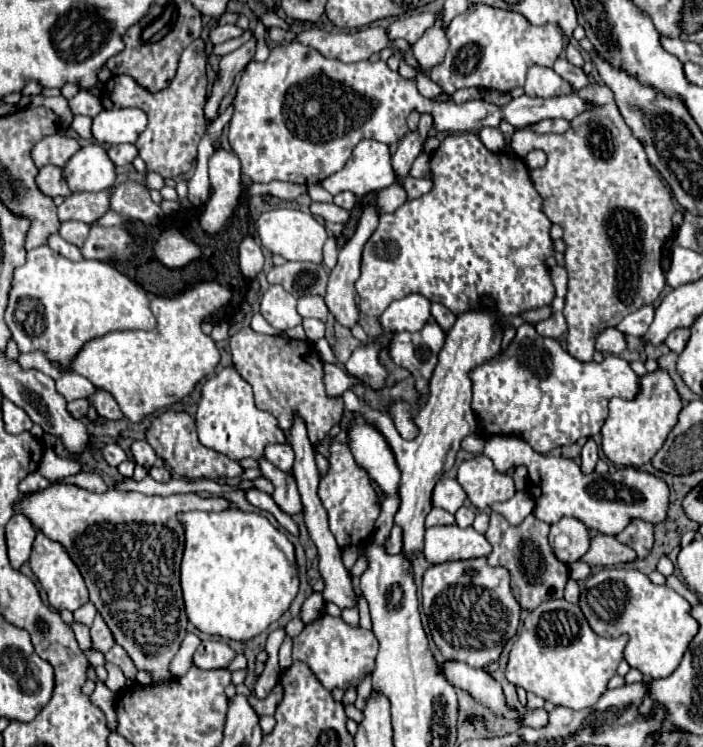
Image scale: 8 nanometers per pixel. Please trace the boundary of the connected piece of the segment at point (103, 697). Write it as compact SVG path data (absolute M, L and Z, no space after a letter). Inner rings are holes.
M95 681L95 691L91 695L91 701L103 709L107 723L111 727L111 731L115 731L117 725L117 715L115 715L115 693L107 689L107 685L103 681Z

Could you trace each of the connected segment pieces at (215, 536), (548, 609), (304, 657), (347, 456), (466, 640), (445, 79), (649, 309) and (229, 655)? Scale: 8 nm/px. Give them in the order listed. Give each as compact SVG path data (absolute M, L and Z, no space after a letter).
M223 509L223 511L187 511L179 513L185 527L185 549L181 561L181 589L189 621L207 635L221 639L247 641L263 633L275 623L291 605L299 589L299 571L295 565L295 551L283 531L273 527L263 515Z
M565 599L547 601L527 613L509 655L507 679L553 705L579 711L595 705L603 691L607 691L609 679L617 675L625 645L627 635L619 639L599 637L589 627L579 605L567 603Z
M325 613L319 621L305 625L299 637L293 637L293 659L307 663L329 691L335 687L345 691L349 687L357 687L361 679L375 669L377 647L379 645L373 631L351 627L341 617L331 617Z
M336 424L329 432L329 471L321 477L319 483L319 497L323 501L323 507L329 513L329 527L339 543L339 547L345 545L365 545L369 537L373 535L375 521L379 517L379 501L375 495L375 489L367 477L367 473L355 465L355 459L349 451L349 447L333 441L342 430Z
M485 557L431 565L423 573L421 597L431 637L441 655L475 669L497 661L521 623L521 605L511 593L511 573L505 567L491 567Z
M471 5L465 13L449 23L449 49L443 63L431 69L431 81L441 85L449 95L463 87L497 89L509 93L525 83L525 73L531 65L553 67L563 51L561 29L553 23L535 27L515 11L497 9L491 5Z
M647 305L647 307L641 307L639 311L627 315L619 325L617 329L627 333L627 335L645 335L651 321L653 321L653 315L655 315L655 307L653 305Z
M209 639L209 641L201 641L201 645L193 655L193 663L199 669L225 669L235 655L237 653L225 641Z

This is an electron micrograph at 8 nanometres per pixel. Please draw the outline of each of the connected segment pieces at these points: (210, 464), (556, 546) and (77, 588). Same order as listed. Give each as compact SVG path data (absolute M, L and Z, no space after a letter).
M185 411L161 413L147 427L147 443L155 449L159 459L163 459L177 475L181 475L189 481L193 481L193 479L225 479L225 477L241 477L243 475L243 467L237 461L233 461L227 455L221 455L217 451L211 451L209 447L203 447L199 443L195 419Z
M565 517L561 523L551 525L551 547L559 561L571 565L587 553L589 531L581 521Z
M39 533L35 543L33 543L33 553L31 553L29 565L31 565L37 581L41 583L43 591L47 593L49 605L53 609L57 609L57 611L63 611L63 609L75 611L75 609L79 609L81 605L85 605L89 601L83 577L81 577L79 569L75 567L75 563L71 561L71 557L65 553L65 549L59 543L47 539L43 533Z

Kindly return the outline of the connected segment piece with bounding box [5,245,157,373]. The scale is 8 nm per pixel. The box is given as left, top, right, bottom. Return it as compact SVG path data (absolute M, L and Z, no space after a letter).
M47 245L27 251L25 265L13 271L5 321L19 351L43 351L63 373L87 341L111 331L151 331L157 325L141 285L105 261L75 263Z

